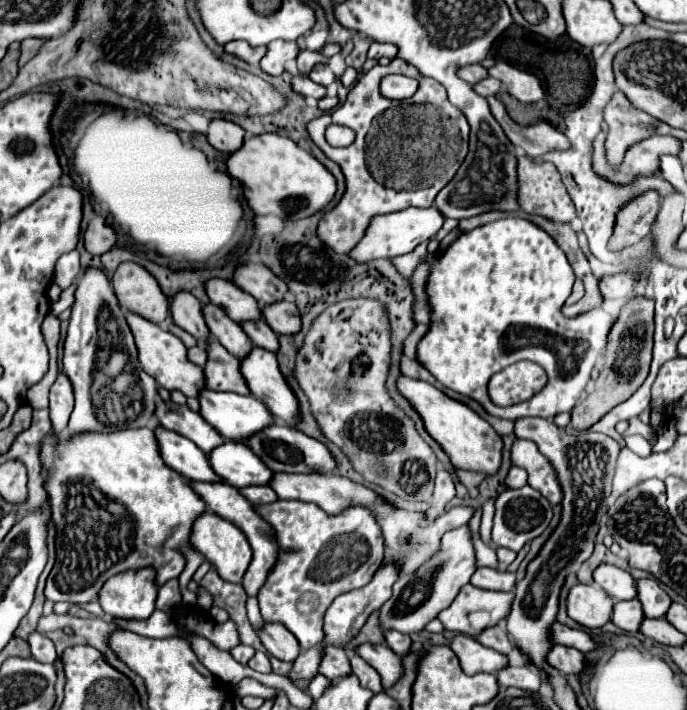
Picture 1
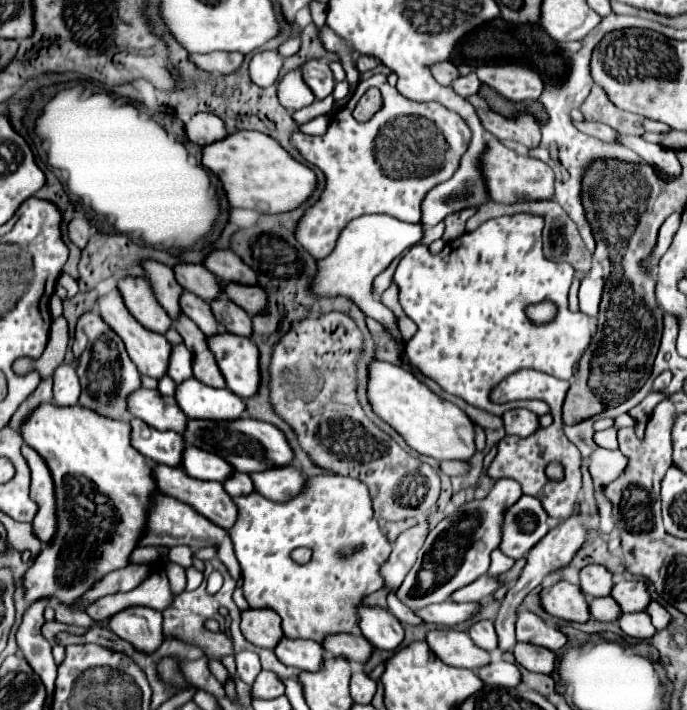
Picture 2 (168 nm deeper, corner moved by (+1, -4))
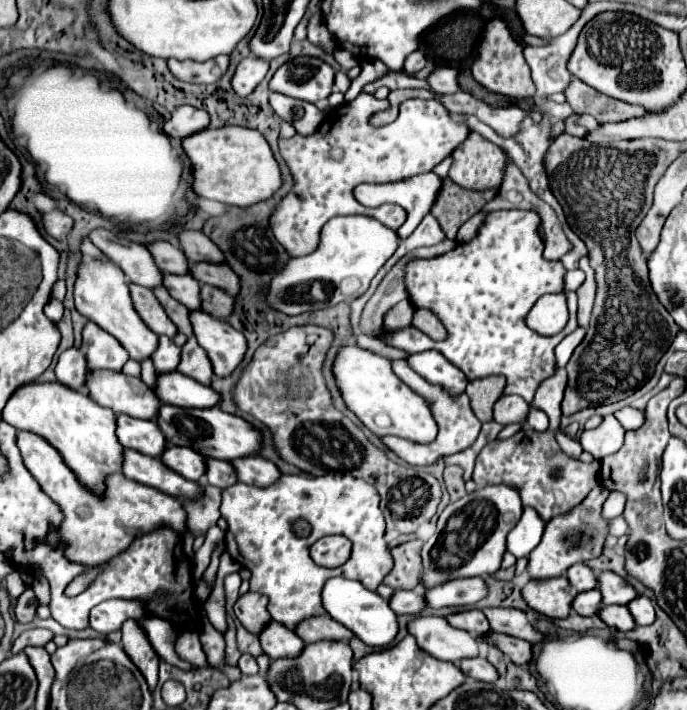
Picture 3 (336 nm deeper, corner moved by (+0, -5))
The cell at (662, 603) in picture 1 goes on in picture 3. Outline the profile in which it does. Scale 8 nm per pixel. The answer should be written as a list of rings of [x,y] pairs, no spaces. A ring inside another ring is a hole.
[[[601,572],[597,576],[597,590],[603,596],[603,600],[601,600],[603,606],[629,604],[637,596],[633,586],[615,572]]]

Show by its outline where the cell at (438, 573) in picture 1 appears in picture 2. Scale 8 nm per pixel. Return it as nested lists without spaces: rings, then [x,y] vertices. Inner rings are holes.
[[[498,479],[490,489],[488,497],[478,501],[468,501],[446,519],[442,519],[426,537],[422,551],[418,553],[418,561],[406,575],[402,587],[396,591],[396,597],[410,609],[420,611],[428,605],[448,601],[454,591],[474,583],[480,575],[484,575],[490,567],[490,553],[500,543],[500,523],[502,511],[510,507],[510,503],[518,501],[522,495],[522,487],[514,479]]]

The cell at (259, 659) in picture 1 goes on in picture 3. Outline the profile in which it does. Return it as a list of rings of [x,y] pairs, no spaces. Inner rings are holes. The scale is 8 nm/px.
[[[243,654],[239,658],[237,668],[241,670],[241,674],[257,674],[259,672],[259,666],[257,666],[257,662],[255,662],[255,658],[251,654]]]

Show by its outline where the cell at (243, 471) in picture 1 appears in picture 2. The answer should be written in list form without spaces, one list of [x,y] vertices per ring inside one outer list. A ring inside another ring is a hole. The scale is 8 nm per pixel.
[[[198,447],[186,449],[186,455],[182,457],[182,467],[194,479],[218,483],[224,483],[236,473],[236,469],[230,463],[226,463],[226,459],[210,455],[210,451],[200,451]]]

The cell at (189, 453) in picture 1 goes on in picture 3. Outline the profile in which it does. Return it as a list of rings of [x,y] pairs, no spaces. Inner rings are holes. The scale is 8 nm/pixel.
[[[117,414],[115,424],[117,424],[115,434],[123,444],[123,448],[131,448],[155,458],[161,456],[165,440],[159,428],[155,428],[153,420],[141,420],[141,418],[131,418],[127,414]]]

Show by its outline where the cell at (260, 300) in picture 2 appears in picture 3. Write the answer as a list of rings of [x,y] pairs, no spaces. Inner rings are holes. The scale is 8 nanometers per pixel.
[[[197,262],[197,264],[189,266],[189,272],[201,284],[211,284],[215,288],[223,288],[231,296],[235,296],[235,292],[239,292],[239,278],[235,276],[235,272],[231,272],[231,268],[227,268],[227,264]]]

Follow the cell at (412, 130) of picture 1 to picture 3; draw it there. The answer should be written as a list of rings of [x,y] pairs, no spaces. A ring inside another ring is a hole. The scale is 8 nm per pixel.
[[[361,92],[353,102],[347,102],[337,108],[333,108],[319,130],[311,136],[301,136],[295,134],[293,138],[279,140],[279,152],[283,160],[289,166],[289,172],[293,176],[293,190],[287,194],[273,210],[271,214],[271,230],[277,238],[277,242],[285,248],[289,256],[307,256],[311,254],[317,244],[319,244],[319,232],[323,224],[335,216],[343,214],[367,214],[377,218],[381,224],[385,224],[391,230],[397,230],[405,220],[407,212],[397,206],[397,204],[383,204],[379,208],[363,208],[359,202],[353,198],[353,188],[361,182],[395,182],[403,180],[409,176],[415,176],[419,172],[429,172],[435,164],[439,164],[445,156],[453,154],[453,150],[467,138],[469,130],[463,124],[455,124],[449,118],[449,112],[437,102],[437,100],[421,100],[421,98],[411,98],[399,104],[399,116],[395,122],[387,126],[373,126],[369,118],[375,112],[387,110],[387,100],[377,100],[373,94]]]

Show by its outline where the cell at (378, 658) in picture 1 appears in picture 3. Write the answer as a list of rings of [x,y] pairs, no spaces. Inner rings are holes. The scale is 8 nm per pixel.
[[[309,616],[295,626],[295,634],[307,644],[315,642],[315,640],[349,640],[349,638],[353,638],[353,632],[347,630],[337,620],[331,620],[331,616]]]

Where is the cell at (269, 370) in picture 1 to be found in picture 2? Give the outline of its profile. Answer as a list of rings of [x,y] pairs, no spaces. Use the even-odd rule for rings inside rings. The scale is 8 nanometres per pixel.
[[[220,333],[218,337],[208,337],[208,345],[218,361],[218,367],[222,369],[222,375],[226,379],[226,385],[232,393],[236,393],[242,399],[250,399],[258,395],[260,389],[260,351],[250,339],[242,339],[238,335]]]

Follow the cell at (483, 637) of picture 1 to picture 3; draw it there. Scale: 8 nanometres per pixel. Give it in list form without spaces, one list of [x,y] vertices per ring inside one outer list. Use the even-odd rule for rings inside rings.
[[[465,610],[465,612],[455,612],[447,616],[447,622],[455,628],[463,628],[473,636],[479,636],[479,632],[487,632],[489,624],[487,618],[483,616],[481,610]]]

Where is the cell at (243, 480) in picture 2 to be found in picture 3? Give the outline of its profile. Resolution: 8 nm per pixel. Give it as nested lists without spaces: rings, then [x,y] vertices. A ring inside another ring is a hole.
[[[205,458],[205,476],[207,482],[217,486],[217,488],[229,488],[231,484],[237,484],[235,472],[229,462],[225,460],[215,460],[215,458]]]

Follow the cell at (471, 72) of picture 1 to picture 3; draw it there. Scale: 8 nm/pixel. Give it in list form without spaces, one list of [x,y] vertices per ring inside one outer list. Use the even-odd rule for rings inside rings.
[[[419,50],[411,52],[411,54],[405,58],[405,62],[403,62],[403,70],[405,70],[405,72],[419,72],[423,66],[425,66],[425,56],[423,56],[423,52],[419,52]]]

